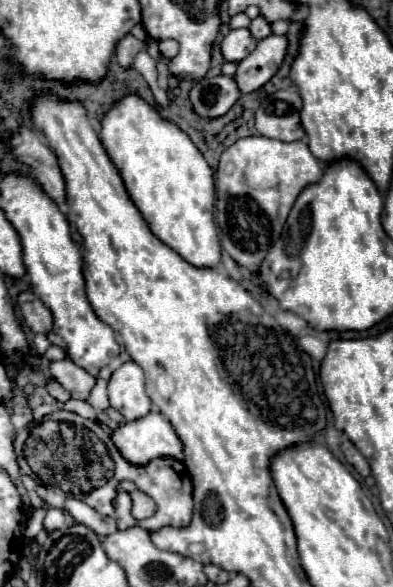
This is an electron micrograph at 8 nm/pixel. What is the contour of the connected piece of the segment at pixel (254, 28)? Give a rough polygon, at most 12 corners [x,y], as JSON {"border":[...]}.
{"border":[[262,16],[250,22],[248,30],[256,40],[272,34],[270,24]]}

